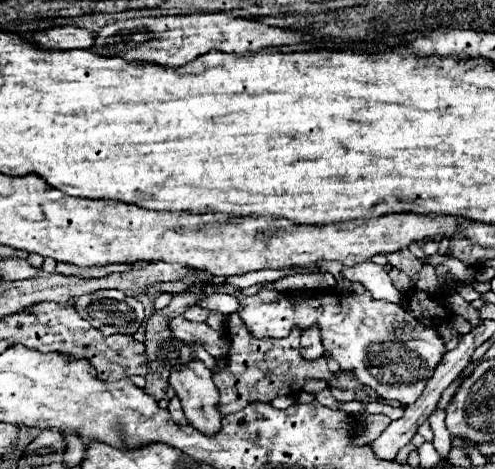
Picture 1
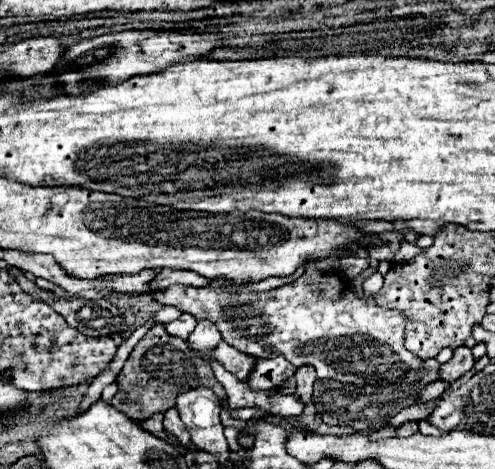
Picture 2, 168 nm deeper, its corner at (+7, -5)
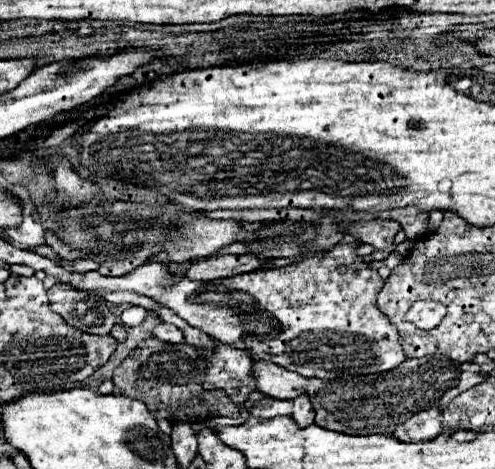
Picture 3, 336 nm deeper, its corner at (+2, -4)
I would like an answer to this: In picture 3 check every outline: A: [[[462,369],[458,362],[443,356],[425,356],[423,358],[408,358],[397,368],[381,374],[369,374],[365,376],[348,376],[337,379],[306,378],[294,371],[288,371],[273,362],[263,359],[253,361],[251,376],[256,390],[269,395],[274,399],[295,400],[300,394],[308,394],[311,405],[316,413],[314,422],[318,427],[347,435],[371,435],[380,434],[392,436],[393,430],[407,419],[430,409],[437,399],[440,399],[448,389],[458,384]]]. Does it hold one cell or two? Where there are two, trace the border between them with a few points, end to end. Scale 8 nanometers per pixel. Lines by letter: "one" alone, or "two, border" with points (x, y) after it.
A: one

